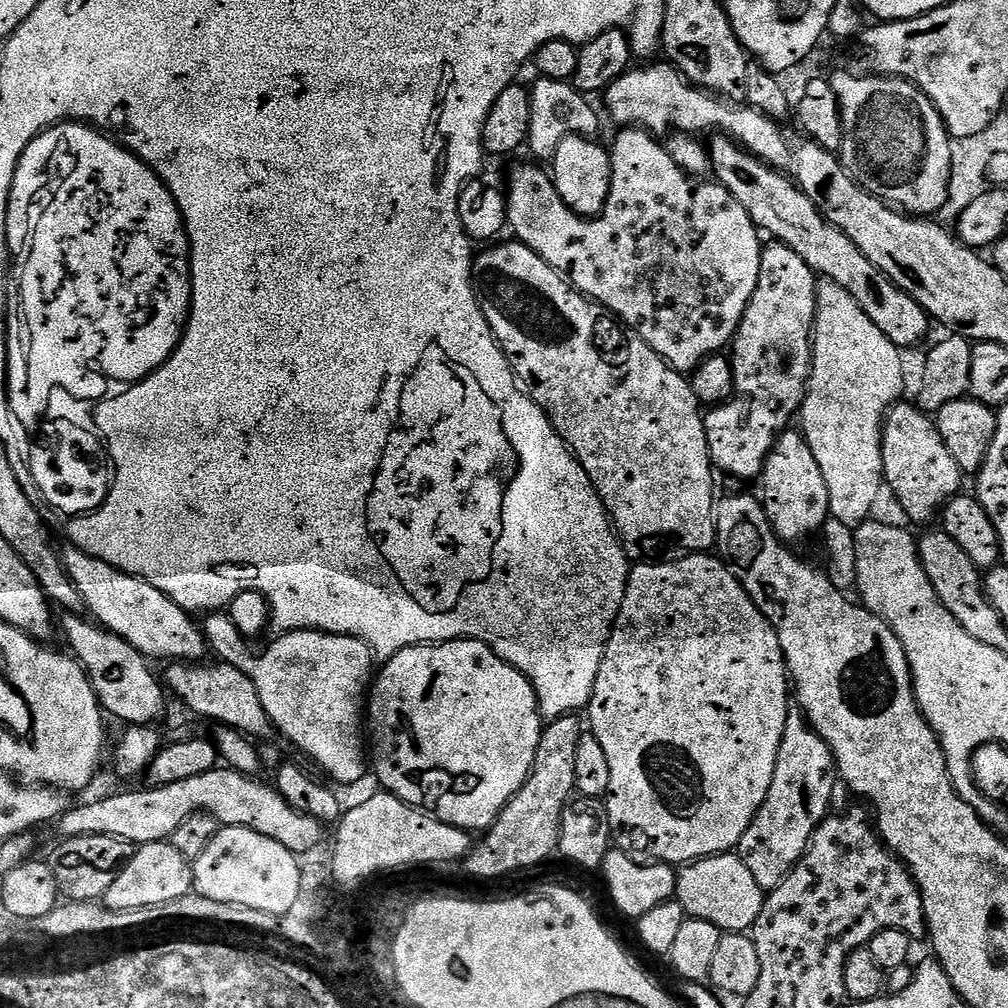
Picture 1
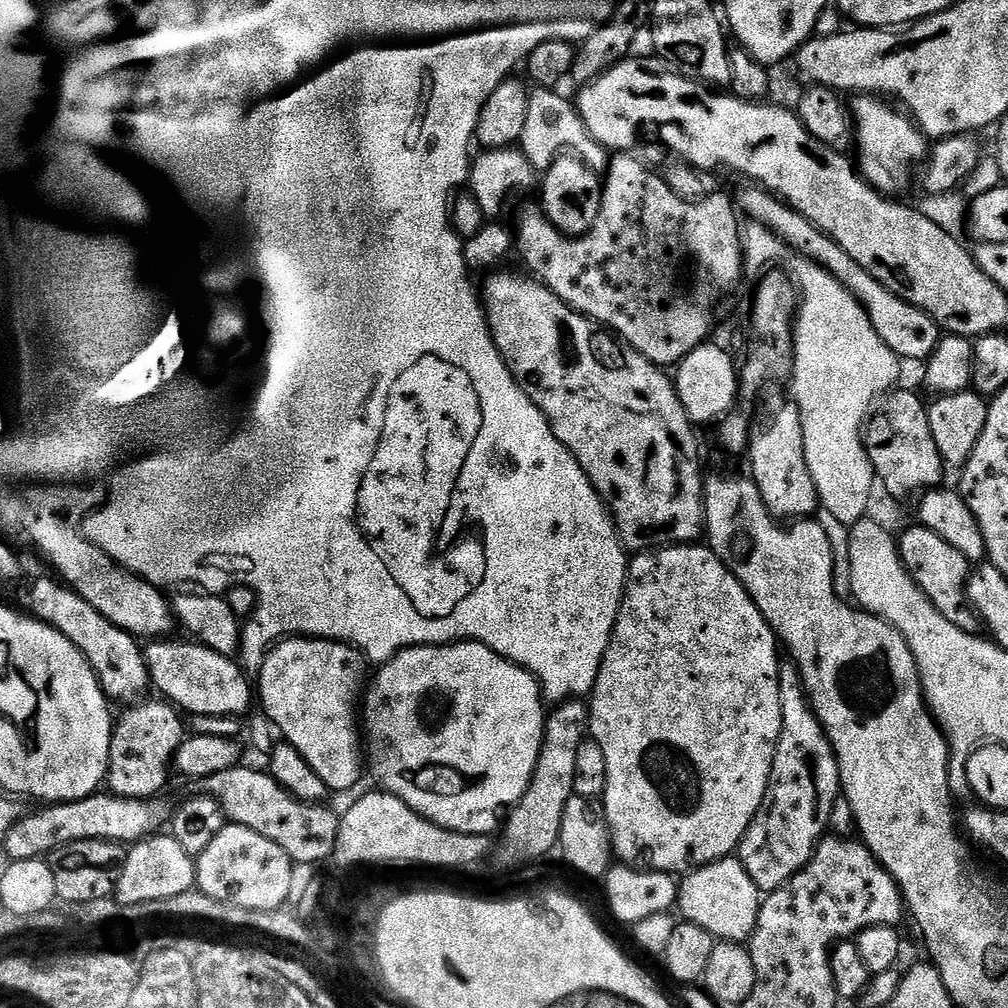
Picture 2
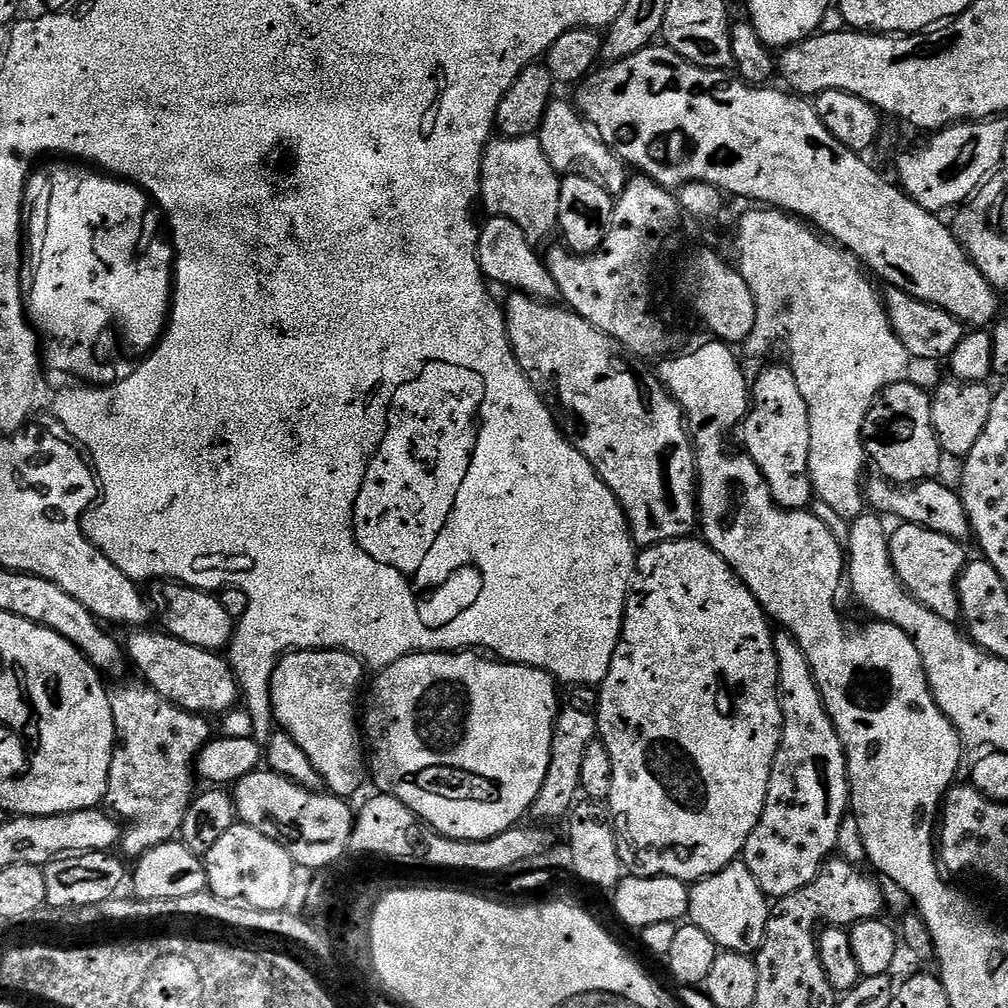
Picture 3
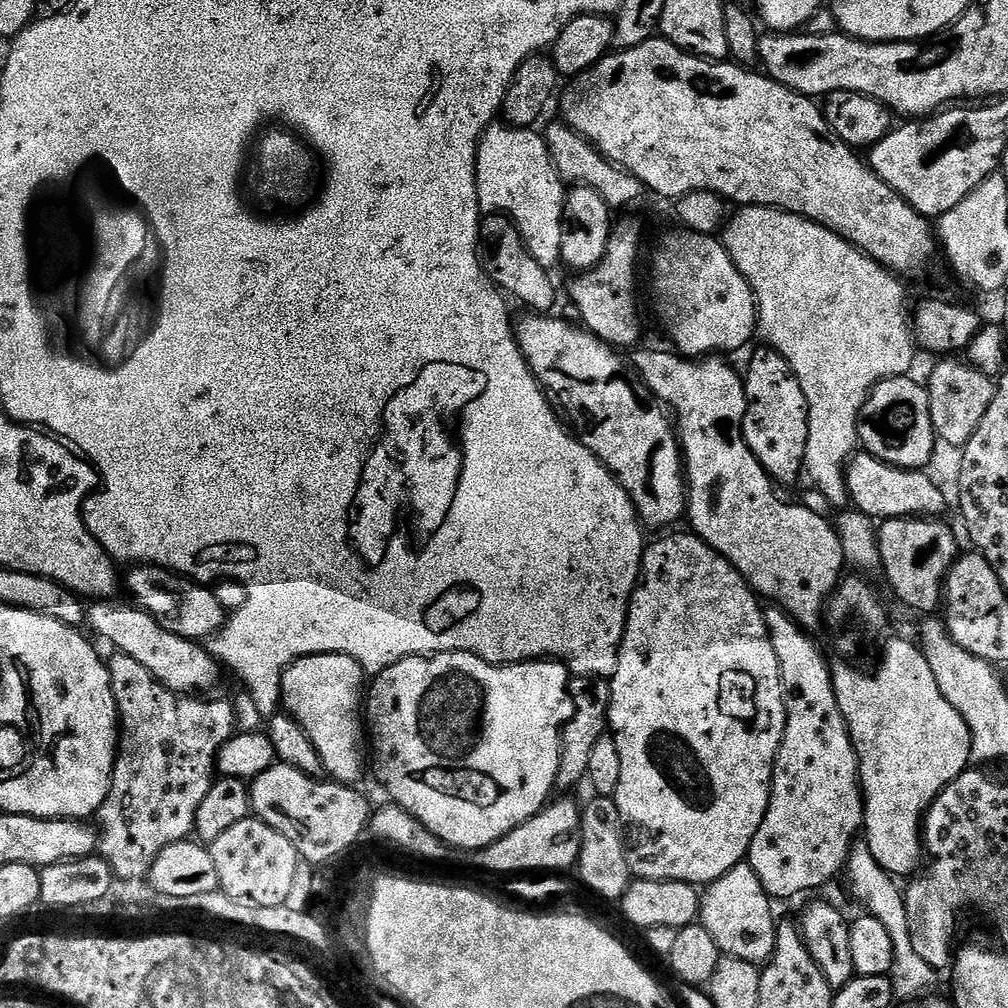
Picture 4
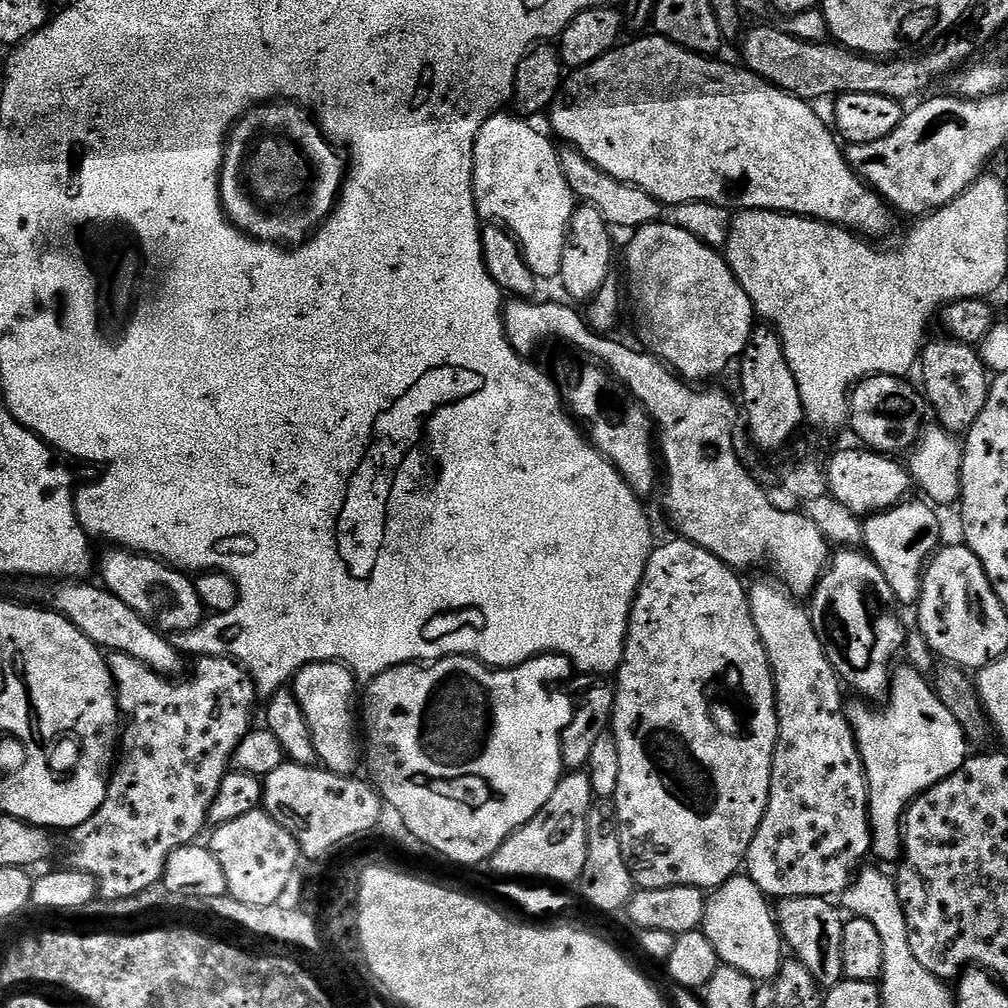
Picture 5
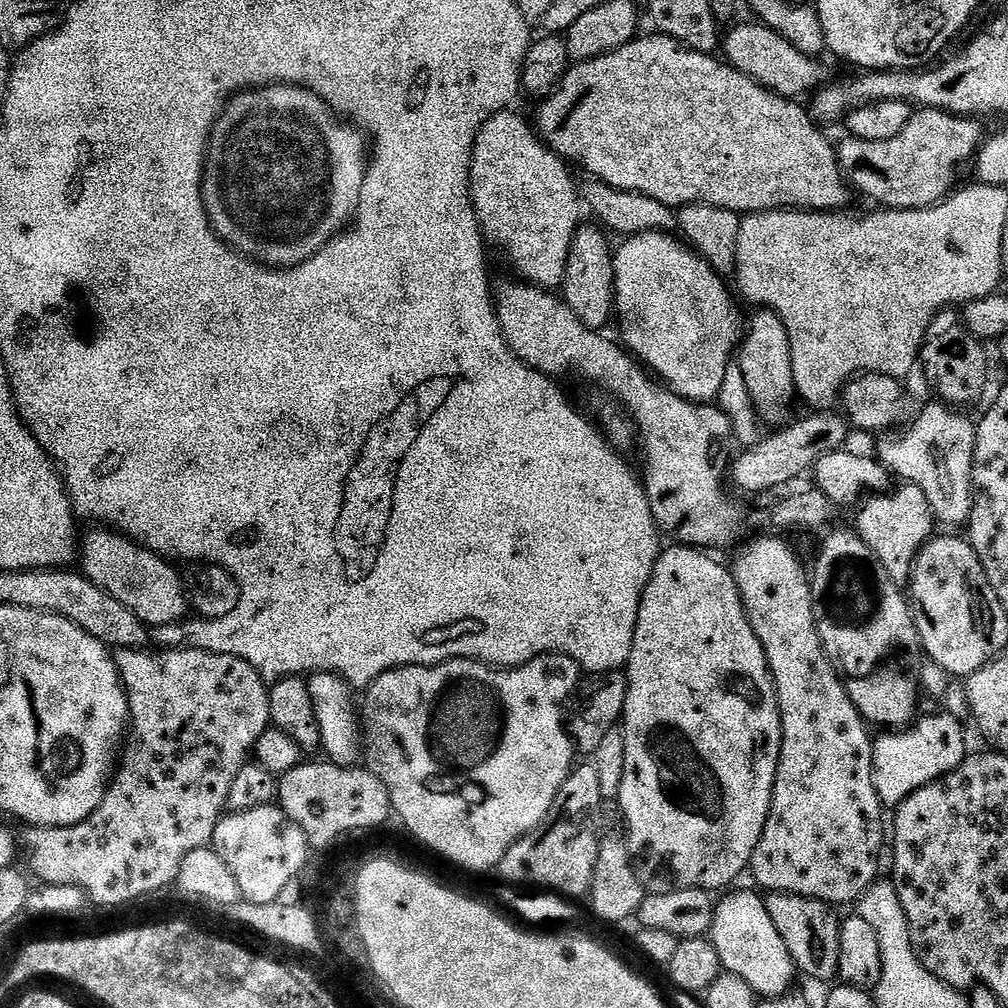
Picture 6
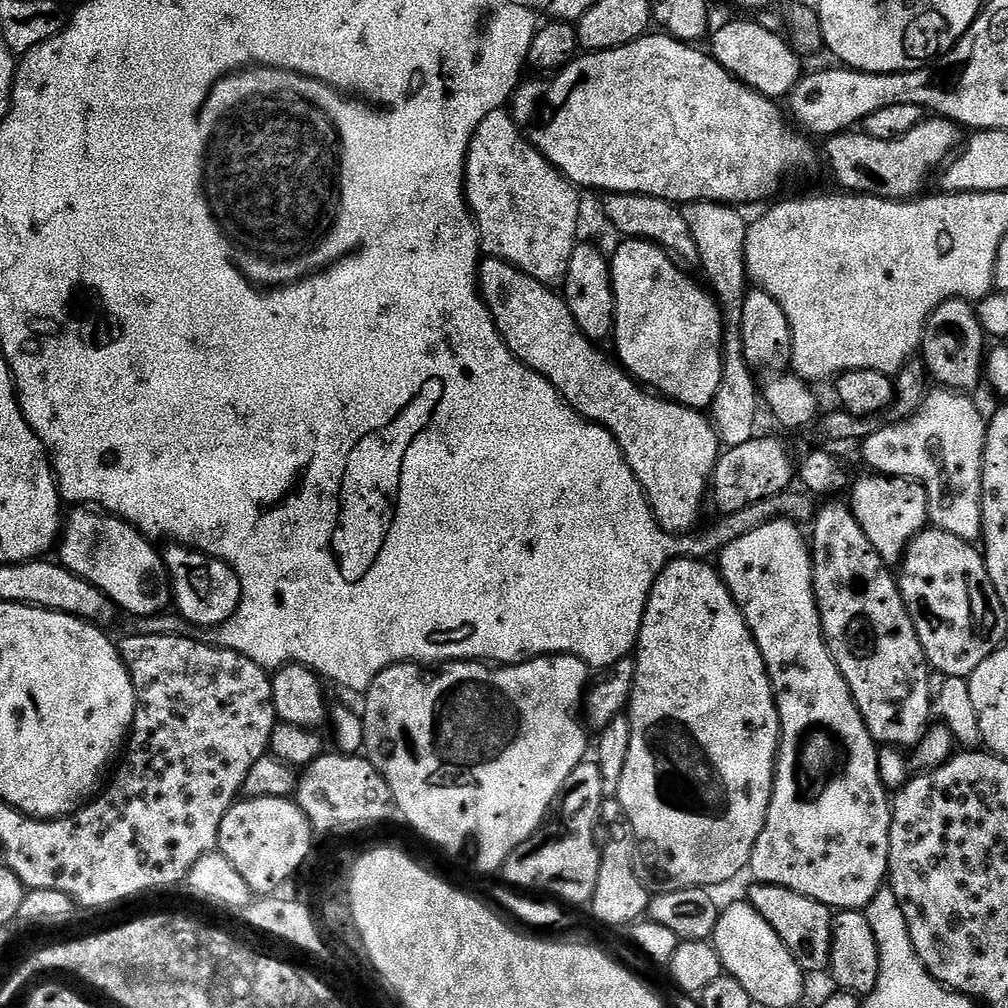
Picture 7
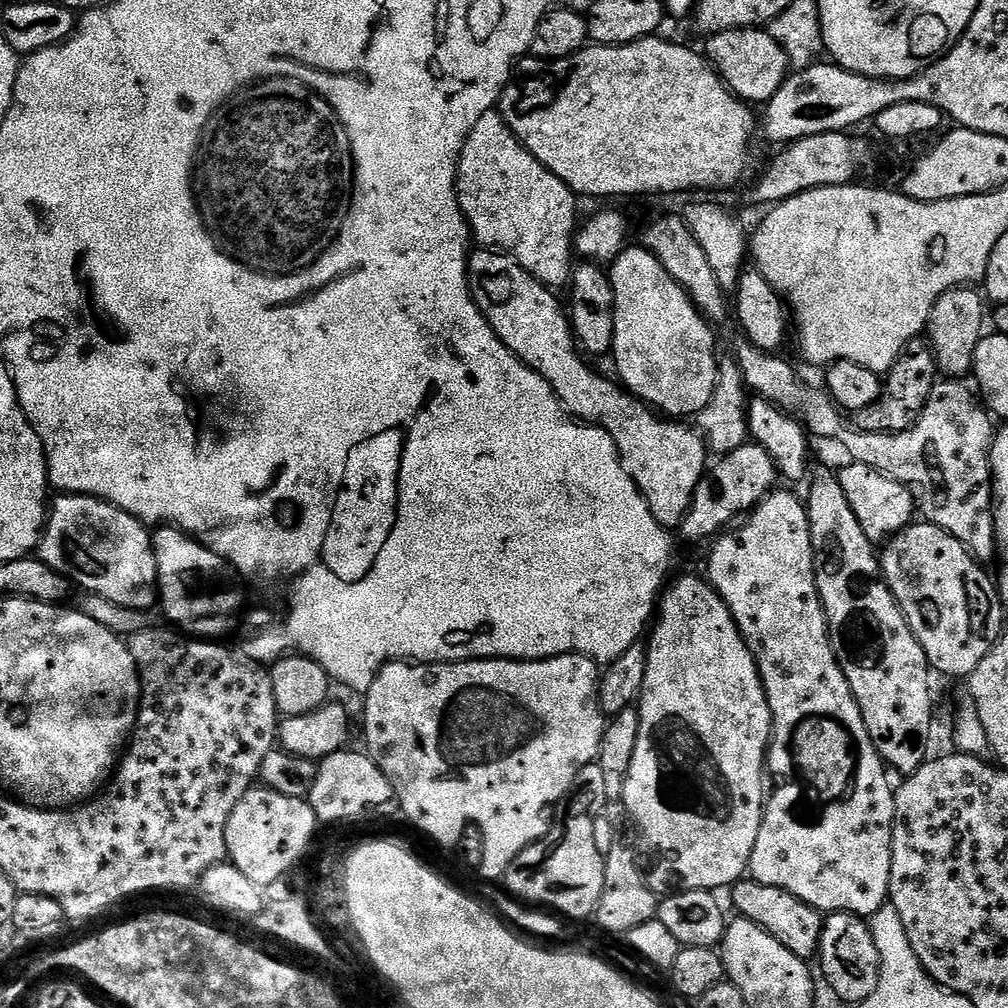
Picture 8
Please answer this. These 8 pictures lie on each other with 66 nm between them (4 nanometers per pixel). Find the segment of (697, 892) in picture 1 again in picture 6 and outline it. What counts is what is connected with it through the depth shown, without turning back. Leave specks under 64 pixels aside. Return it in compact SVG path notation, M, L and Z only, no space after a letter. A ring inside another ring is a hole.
M759 891L731 892L724 894L729 896L722 897L715 905L710 929L710 939L714 950L718 950L721 969L742 978L746 986L755 990L757 997L787 995L792 979L798 976L796 963L790 958L790 950L786 950L786 942L782 942L782 934L778 934L774 922L770 922L765 897Z

